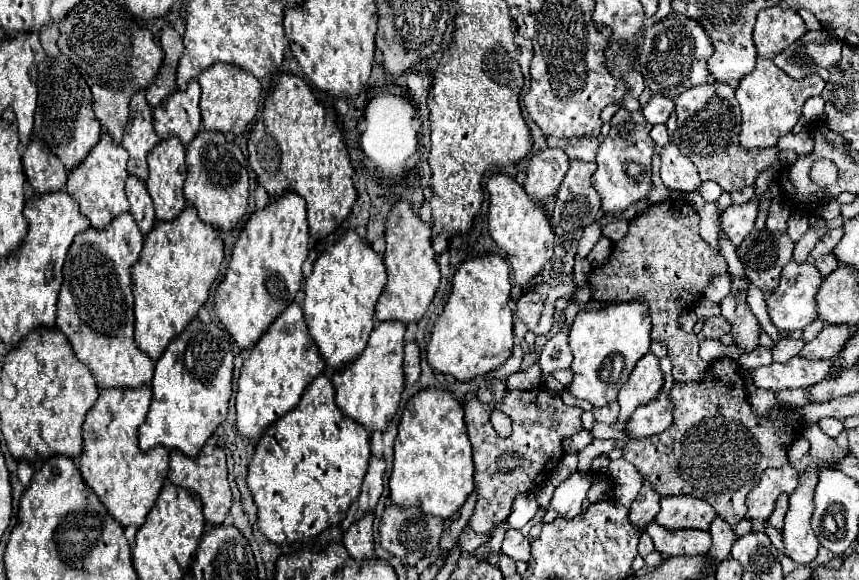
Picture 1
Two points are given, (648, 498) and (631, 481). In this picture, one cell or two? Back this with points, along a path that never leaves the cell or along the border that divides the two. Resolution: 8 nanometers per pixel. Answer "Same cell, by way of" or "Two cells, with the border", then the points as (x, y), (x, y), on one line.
Two cells, with the border (629, 511), (631, 510), (632, 502), (636, 500), (638, 494), (640, 493), (640, 488), (642, 488), (642, 486), (644, 486), (644, 483), (646, 482)

